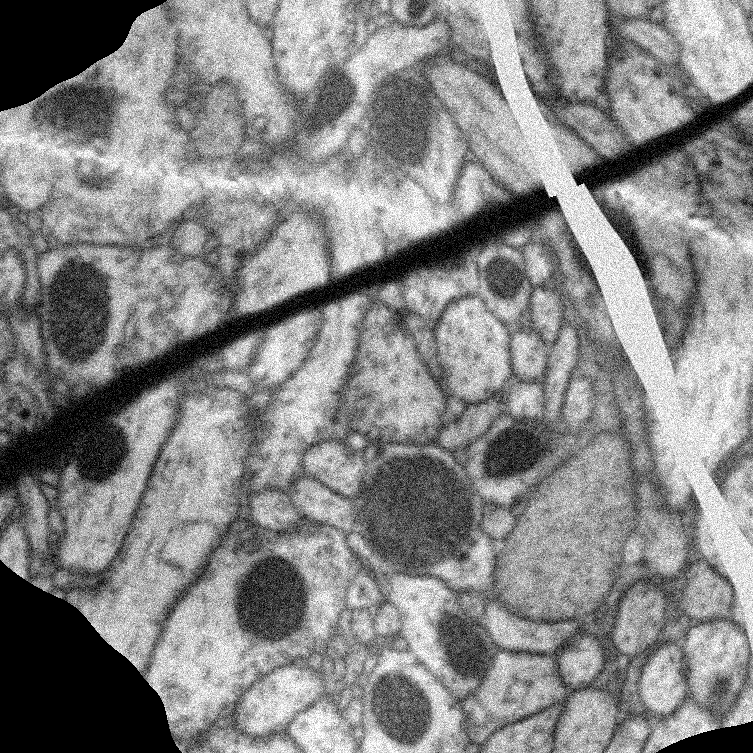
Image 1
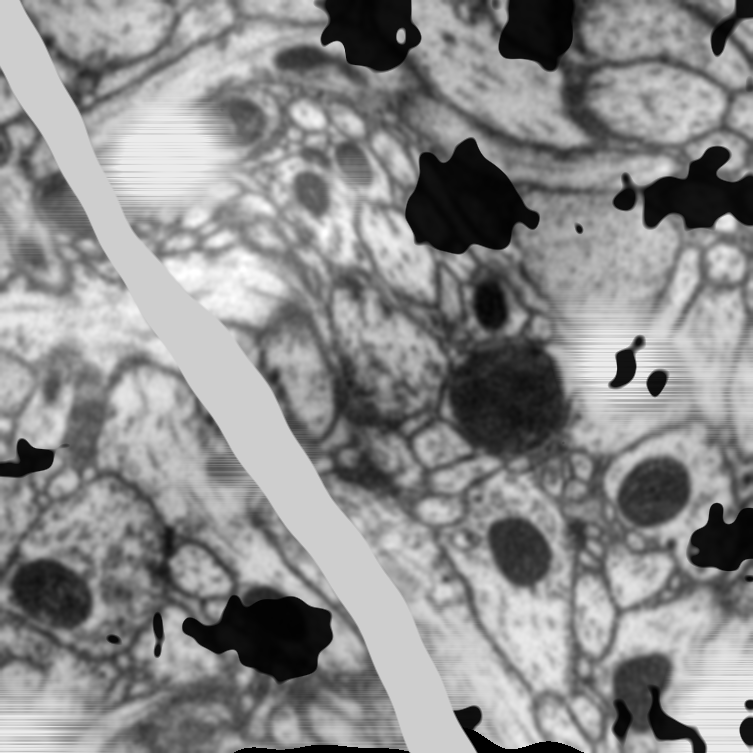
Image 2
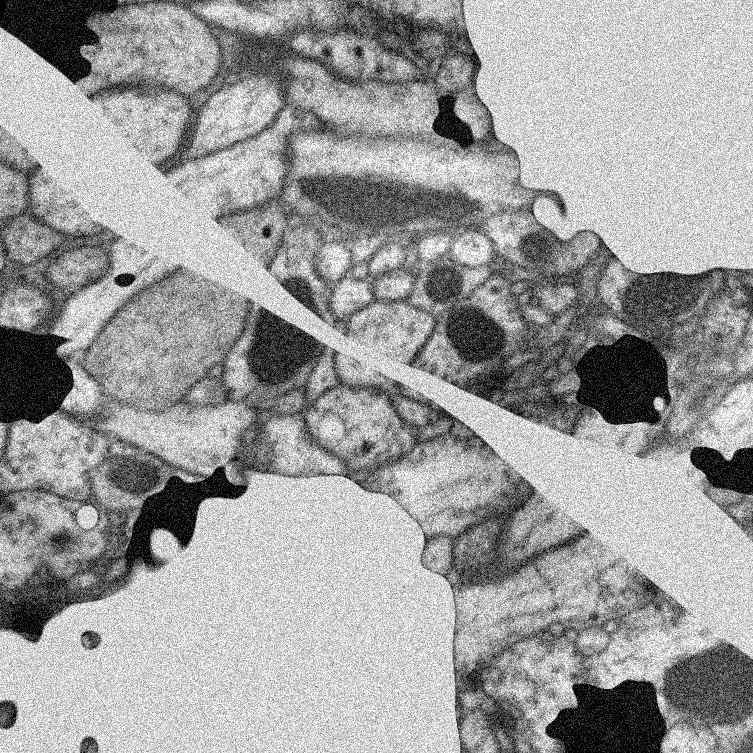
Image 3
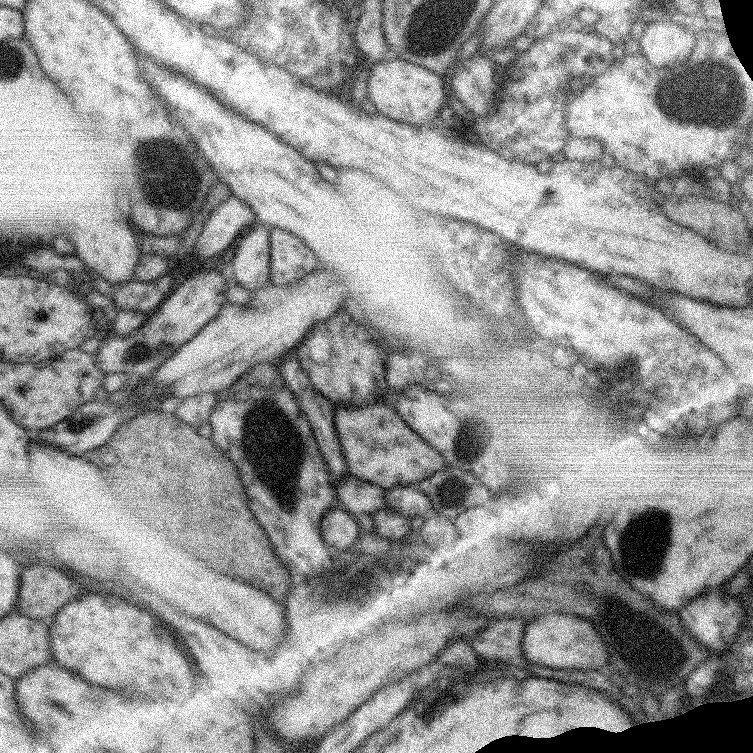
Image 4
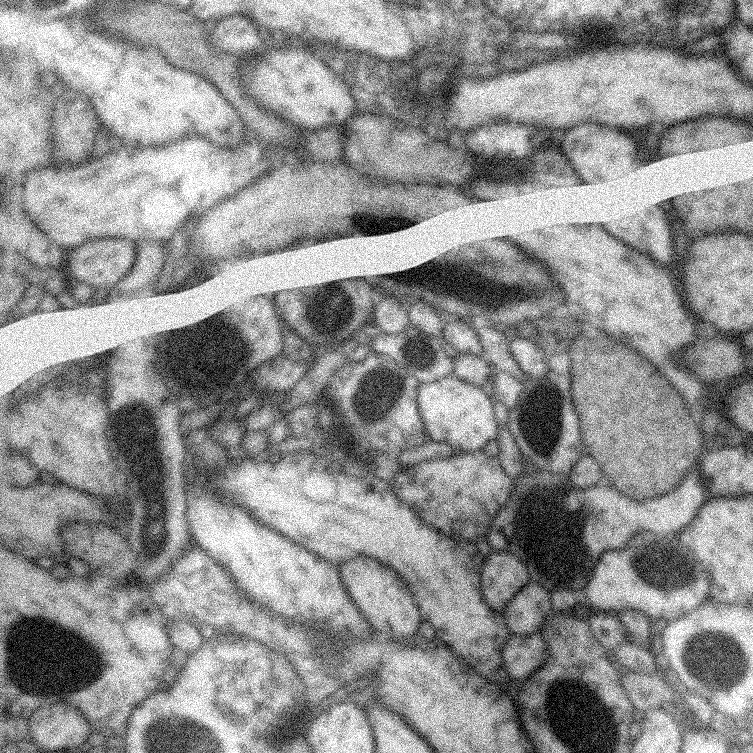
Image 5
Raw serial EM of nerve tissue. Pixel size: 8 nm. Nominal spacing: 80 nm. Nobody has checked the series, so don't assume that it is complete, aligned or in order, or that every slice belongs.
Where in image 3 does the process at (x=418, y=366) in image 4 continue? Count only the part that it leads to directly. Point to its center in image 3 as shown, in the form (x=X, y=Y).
(x=417, y=414)

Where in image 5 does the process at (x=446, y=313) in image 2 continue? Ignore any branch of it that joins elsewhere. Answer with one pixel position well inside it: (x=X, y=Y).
(x=511, y=457)

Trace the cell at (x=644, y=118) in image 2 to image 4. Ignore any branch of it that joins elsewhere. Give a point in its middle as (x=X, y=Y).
(x=108, y=643)

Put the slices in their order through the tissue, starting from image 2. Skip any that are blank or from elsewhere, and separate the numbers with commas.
2, 1, 5, 3, 4

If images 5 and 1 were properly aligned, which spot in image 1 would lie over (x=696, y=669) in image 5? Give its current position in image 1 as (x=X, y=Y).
(x=386, y=695)

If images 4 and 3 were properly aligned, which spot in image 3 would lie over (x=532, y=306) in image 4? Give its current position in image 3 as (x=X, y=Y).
(x=580, y=432)

